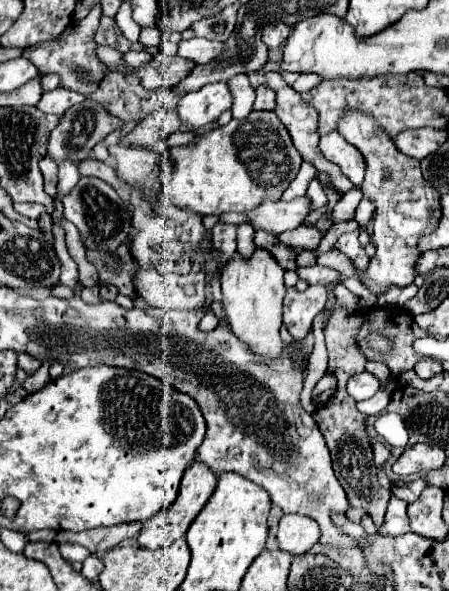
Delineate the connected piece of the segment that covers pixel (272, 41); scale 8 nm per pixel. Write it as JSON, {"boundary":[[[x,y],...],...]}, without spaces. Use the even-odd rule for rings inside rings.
{"boundary":[[[270,22],[264,26],[262,30],[262,42],[270,48],[270,50],[280,50],[284,40],[288,38],[288,26],[284,22]]]}

